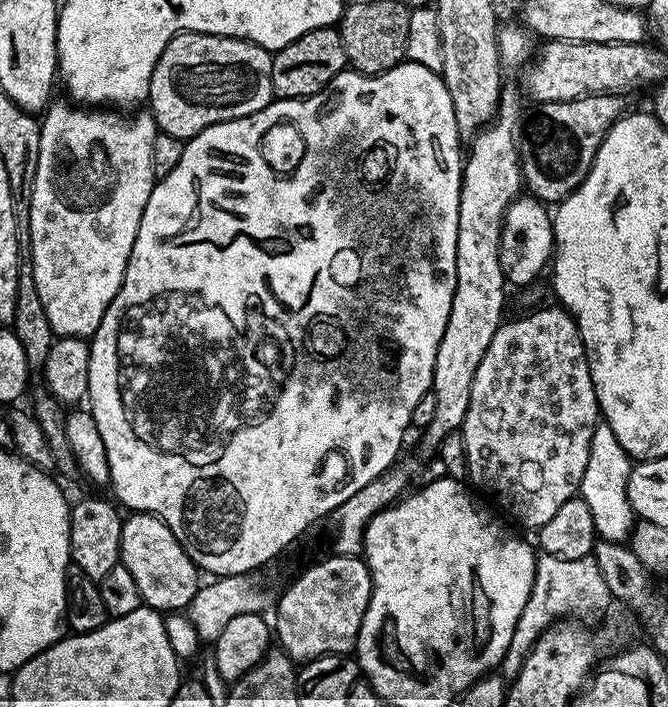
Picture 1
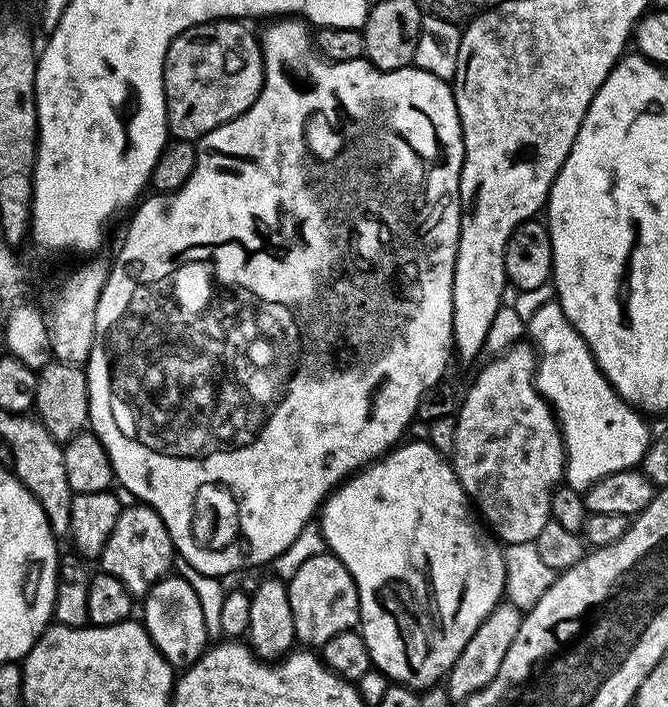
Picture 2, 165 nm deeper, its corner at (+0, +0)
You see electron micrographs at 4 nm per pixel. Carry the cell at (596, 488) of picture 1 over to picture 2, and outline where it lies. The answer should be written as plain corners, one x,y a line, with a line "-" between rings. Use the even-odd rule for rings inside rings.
559,302
542,305
533,318
526,324
531,343
538,353
536,365
536,385
540,394
557,415
557,423
564,436
565,446
565,483
567,487
578,493
584,493
596,481
617,473
618,470
637,467
644,459
652,441
645,417
632,405
626,403
612,388
609,380
602,374
600,367
594,362
586,342
574,330
574,326
566,318

